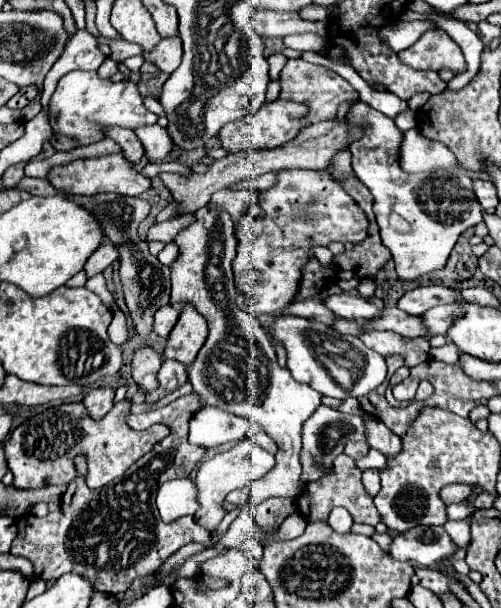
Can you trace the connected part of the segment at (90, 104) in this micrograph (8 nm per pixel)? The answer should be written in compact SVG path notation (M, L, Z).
M72 70L64 74L48 104L48 120L54 130L54 134L68 136L76 142L76 146L88 146L104 138L104 130L112 126L136 130L148 124L156 122L156 114L146 110L142 104L142 96L138 92L138 86L130 80L112 82L98 78L96 72L84 72L84 70Z

